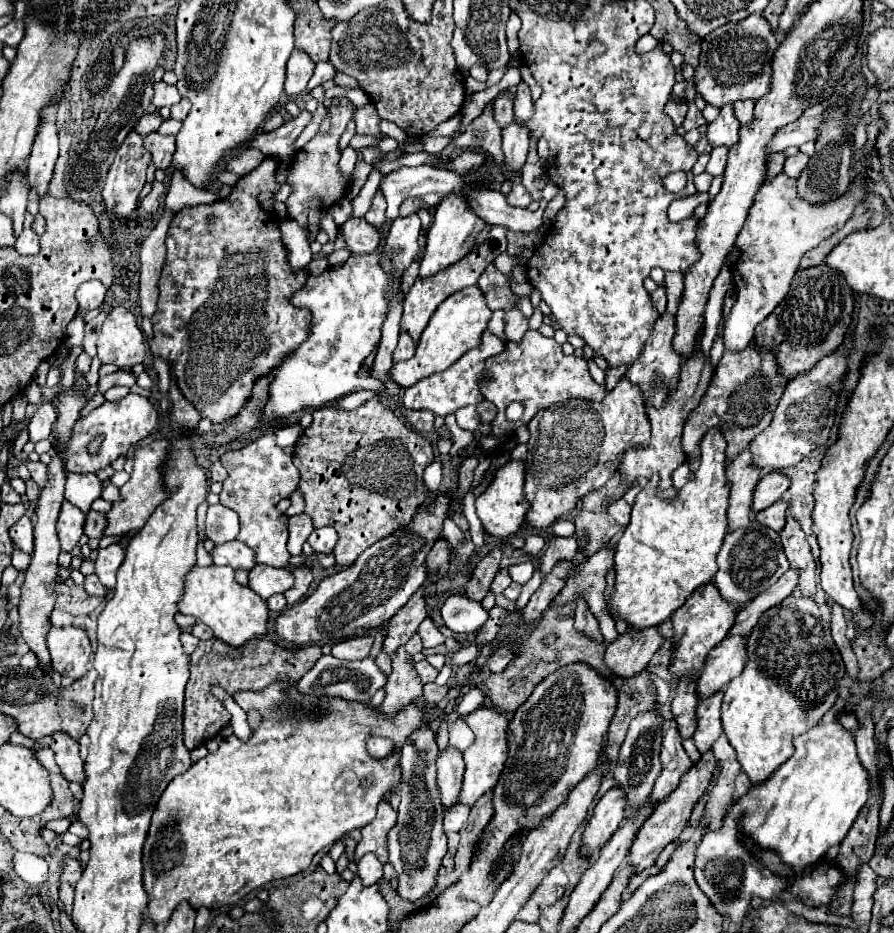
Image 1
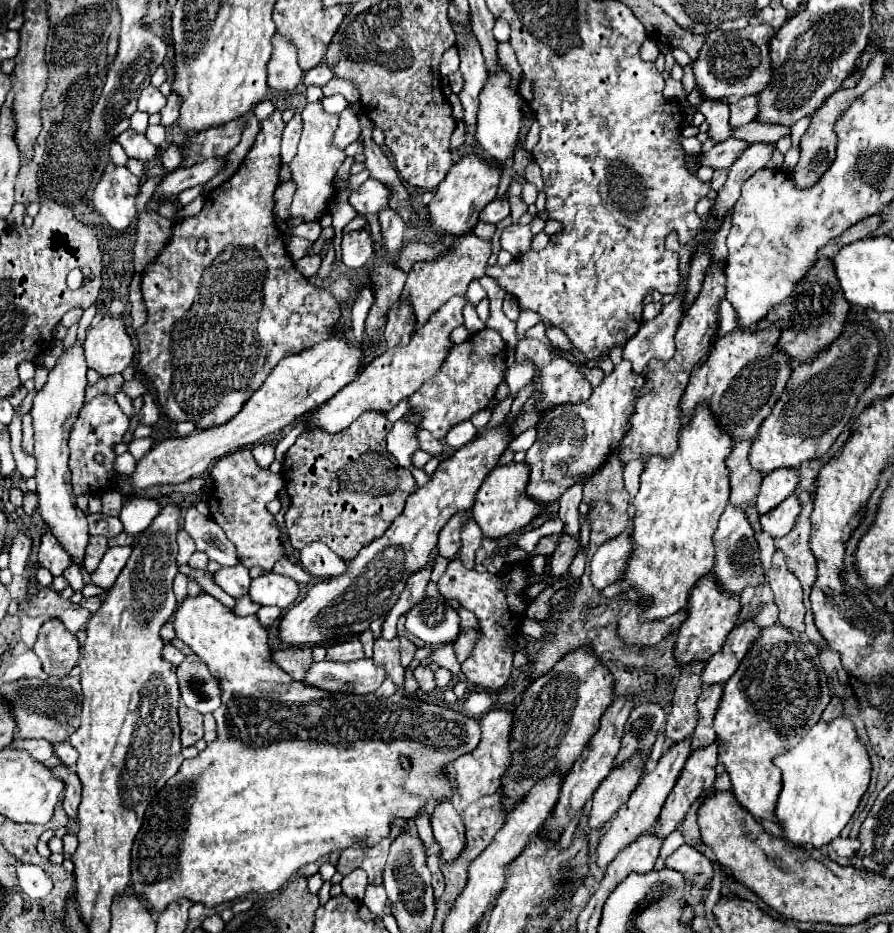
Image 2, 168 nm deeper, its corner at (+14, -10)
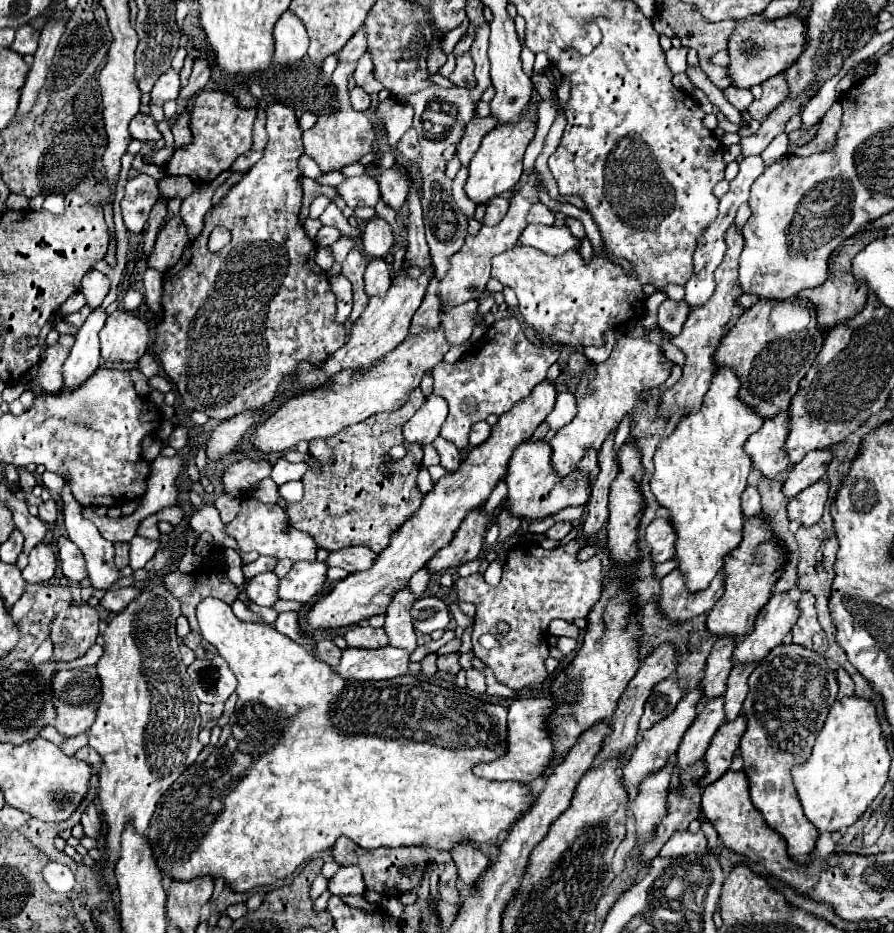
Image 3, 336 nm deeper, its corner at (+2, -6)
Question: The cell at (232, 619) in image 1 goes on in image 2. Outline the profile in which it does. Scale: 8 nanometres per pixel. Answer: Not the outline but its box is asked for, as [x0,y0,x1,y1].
[132,592,480,916]

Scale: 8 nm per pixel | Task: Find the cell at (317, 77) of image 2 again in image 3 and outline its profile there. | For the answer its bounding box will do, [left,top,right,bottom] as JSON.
[338,28,368,62]

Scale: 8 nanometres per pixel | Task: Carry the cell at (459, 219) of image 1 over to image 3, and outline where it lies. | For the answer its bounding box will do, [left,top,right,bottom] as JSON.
[464,102,538,204]

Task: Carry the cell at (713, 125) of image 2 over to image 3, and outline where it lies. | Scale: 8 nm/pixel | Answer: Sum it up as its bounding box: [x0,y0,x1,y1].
[724,86,754,110]

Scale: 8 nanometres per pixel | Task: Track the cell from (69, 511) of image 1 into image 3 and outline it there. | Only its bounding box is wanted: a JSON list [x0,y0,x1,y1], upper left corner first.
[58,538,88,582]

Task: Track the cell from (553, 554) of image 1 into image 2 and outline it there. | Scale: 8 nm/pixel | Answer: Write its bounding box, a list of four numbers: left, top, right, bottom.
[536,534,560,556]

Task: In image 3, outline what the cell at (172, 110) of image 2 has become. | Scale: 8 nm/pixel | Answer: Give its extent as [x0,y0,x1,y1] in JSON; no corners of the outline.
[180,58,212,100]

